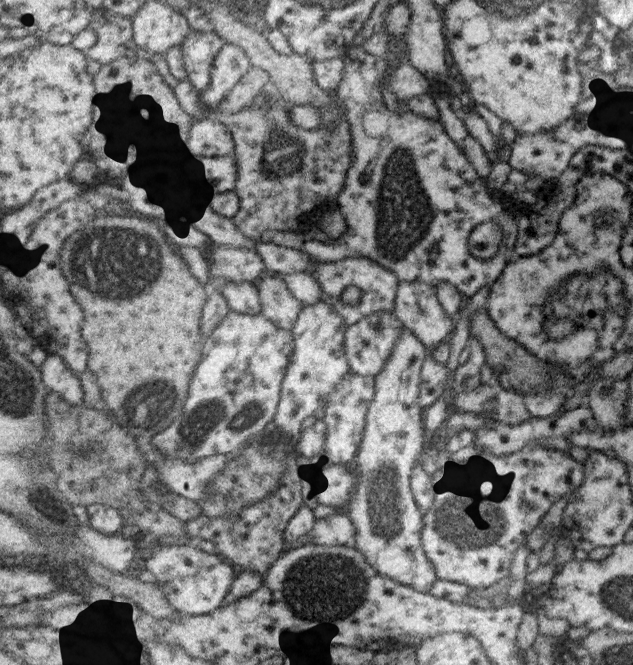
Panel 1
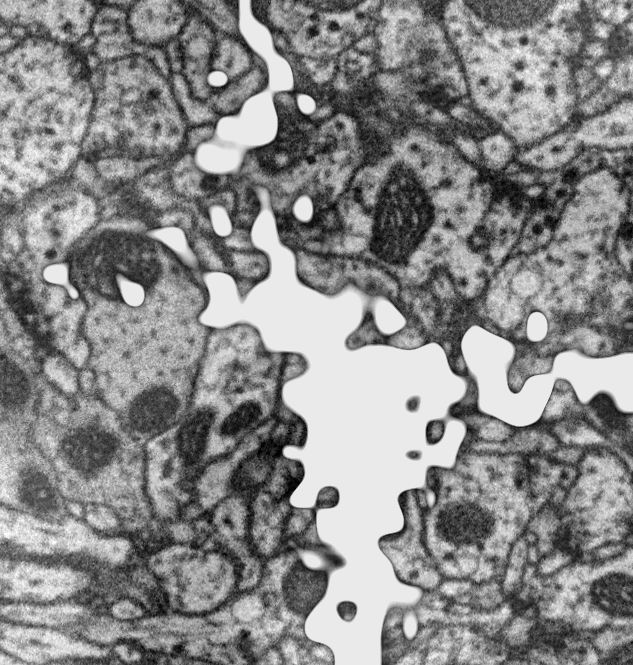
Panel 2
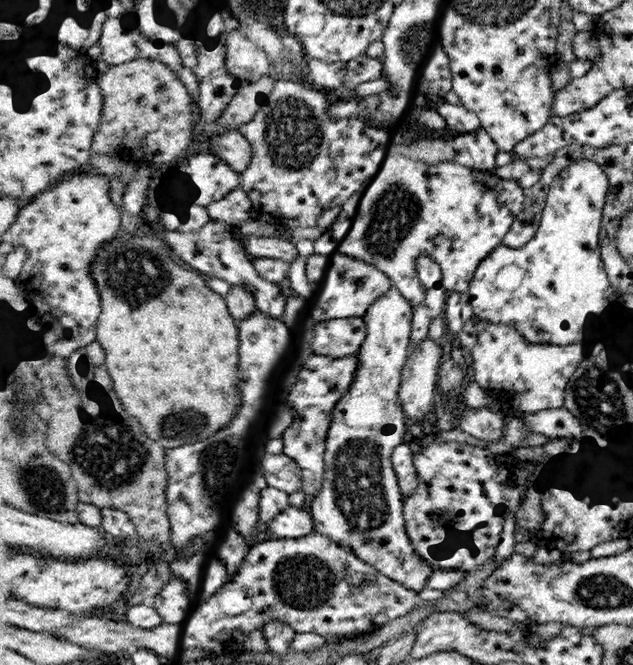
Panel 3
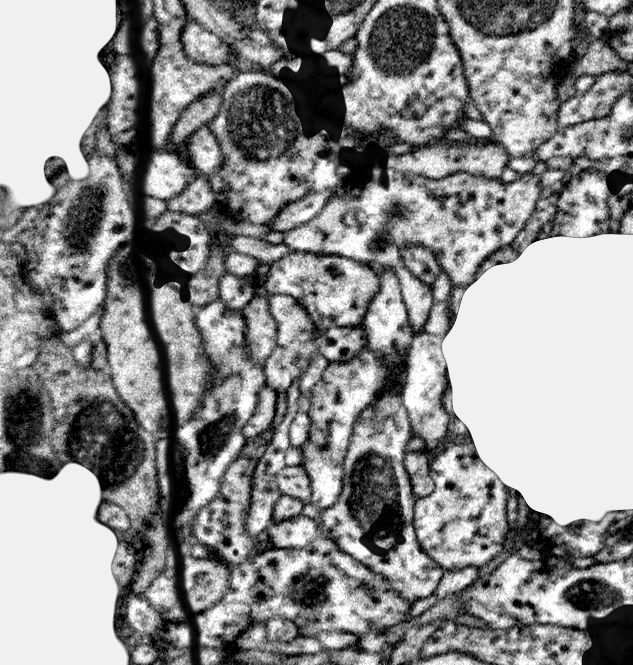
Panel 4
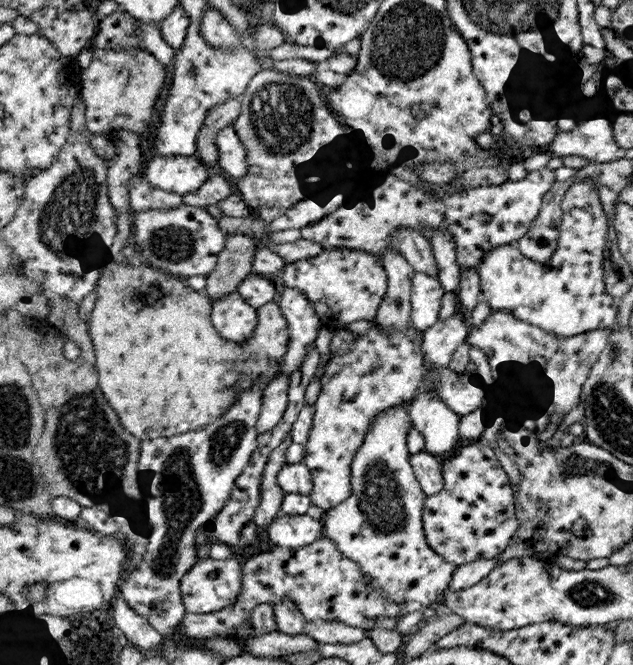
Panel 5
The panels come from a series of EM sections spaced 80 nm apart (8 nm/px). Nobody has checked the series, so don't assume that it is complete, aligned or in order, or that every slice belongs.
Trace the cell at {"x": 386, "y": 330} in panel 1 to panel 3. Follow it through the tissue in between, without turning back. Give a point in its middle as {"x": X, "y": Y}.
{"x": 341, "y": 338}

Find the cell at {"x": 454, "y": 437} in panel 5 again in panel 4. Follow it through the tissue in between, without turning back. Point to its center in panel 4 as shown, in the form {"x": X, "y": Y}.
{"x": 425, "y": 382}

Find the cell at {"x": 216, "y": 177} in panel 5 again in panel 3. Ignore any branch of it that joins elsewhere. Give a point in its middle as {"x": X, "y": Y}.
{"x": 237, "y": 208}

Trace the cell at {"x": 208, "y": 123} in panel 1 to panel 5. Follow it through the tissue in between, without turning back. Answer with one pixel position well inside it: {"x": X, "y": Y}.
{"x": 234, "y": 154}

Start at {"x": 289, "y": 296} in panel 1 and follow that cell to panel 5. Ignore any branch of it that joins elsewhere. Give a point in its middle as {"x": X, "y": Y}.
{"x": 163, "y": 363}

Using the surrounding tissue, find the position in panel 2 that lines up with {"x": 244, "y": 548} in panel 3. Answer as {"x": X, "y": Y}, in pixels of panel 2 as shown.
{"x": 263, "y": 555}

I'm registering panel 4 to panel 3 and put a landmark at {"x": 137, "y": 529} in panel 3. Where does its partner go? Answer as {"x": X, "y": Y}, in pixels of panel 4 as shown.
{"x": 134, "y": 521}

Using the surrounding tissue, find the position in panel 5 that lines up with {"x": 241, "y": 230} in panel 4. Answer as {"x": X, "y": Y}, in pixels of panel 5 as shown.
{"x": 260, "y": 229}

